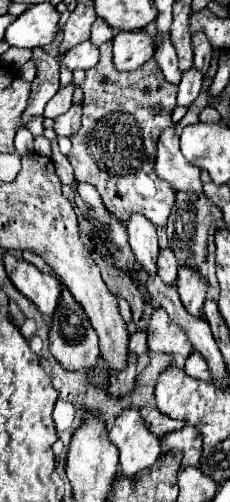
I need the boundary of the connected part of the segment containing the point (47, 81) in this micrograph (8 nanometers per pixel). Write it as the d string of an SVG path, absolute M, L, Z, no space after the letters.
M34 49L32 59L36 61L36 77L32 81L32 89L30 89L30 101L28 107L22 115L22 127L34 117L34 115L42 115L46 103L56 95L56 89L60 87L60 77L58 77L58 59L50 57L48 53L44 53L42 49Z

